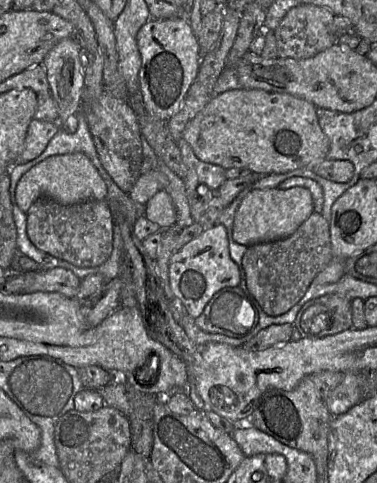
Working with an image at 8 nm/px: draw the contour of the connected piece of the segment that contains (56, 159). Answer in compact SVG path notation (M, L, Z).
M81 152L52 155L29 169L16 187L16 201L26 214L40 197L48 197L62 205L74 205L87 200L106 200L107 187L98 169Z

